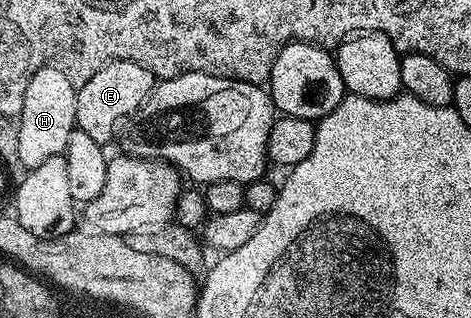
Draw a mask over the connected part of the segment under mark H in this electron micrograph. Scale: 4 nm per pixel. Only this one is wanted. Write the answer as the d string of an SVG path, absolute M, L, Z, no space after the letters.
M55 64L43 65L30 79L26 87L26 95L22 99L22 111L18 115L18 159L25 170L38 167L38 163L46 163L46 159L61 156L76 129L76 91L78 86L69 79L67 73Z

